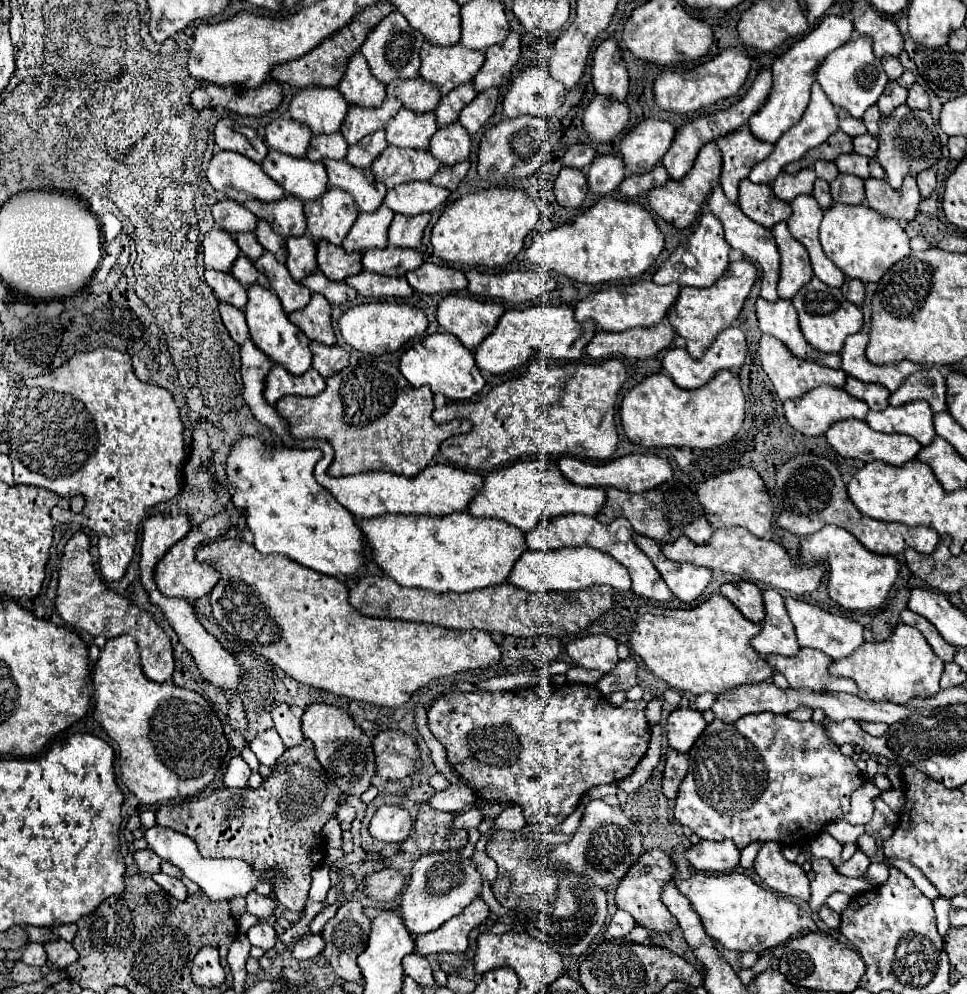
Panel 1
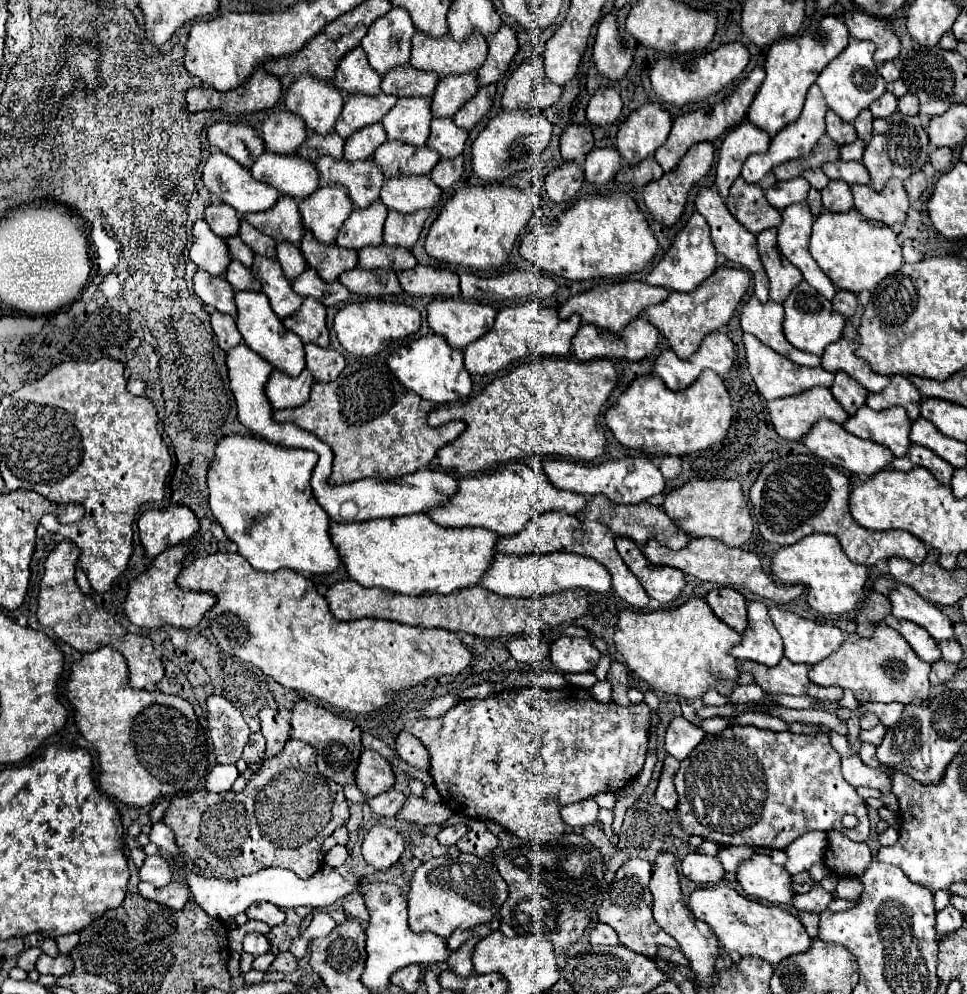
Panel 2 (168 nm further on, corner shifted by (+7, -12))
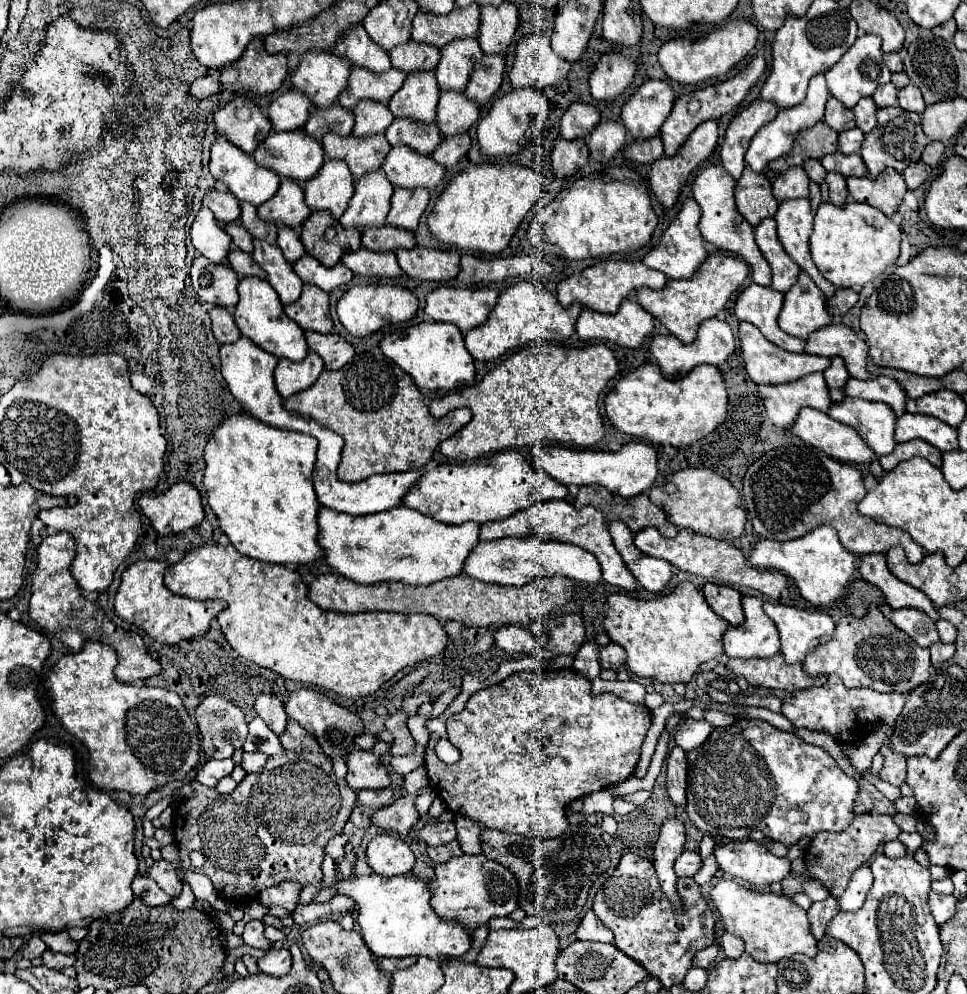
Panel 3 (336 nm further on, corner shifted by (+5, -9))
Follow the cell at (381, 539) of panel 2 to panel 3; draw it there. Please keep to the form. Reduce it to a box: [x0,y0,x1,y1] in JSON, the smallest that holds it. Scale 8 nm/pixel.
[318,505,478,585]

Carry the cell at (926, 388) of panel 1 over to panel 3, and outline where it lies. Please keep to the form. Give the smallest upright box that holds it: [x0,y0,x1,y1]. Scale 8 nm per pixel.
[844,375,906,417]

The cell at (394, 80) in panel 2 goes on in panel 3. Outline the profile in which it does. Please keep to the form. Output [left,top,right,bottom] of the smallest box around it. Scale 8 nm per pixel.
[388,39,440,73]

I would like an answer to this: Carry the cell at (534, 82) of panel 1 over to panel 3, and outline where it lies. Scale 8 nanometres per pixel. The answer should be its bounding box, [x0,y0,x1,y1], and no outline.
[508,33,570,87]

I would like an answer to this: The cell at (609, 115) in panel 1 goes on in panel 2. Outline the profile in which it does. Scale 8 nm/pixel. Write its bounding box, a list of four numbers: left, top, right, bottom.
[586,86,622,128]

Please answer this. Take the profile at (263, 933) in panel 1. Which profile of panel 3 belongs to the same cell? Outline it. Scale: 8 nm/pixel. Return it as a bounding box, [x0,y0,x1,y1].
[242,919,272,949]

